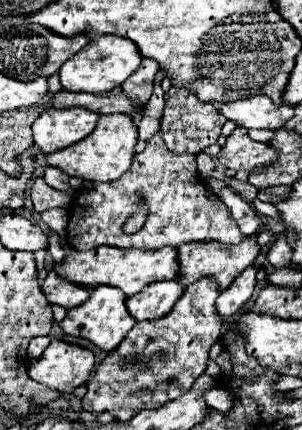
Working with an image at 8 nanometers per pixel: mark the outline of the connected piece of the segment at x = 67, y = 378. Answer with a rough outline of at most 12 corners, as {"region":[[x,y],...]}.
{"region":[[52,340],[28,376],[72,394],[88,382],[90,350]]}

